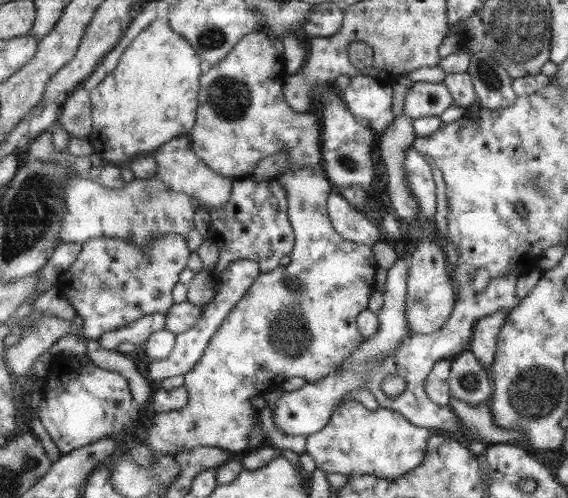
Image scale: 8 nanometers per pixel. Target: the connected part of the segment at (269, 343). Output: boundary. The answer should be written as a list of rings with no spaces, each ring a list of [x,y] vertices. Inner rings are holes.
[[[316,166],[316,168],[298,168],[298,170],[292,170],[292,172],[284,172],[278,178],[280,186],[284,188],[287,198],[287,214],[291,225],[293,226],[293,232],[295,235],[295,244],[293,252],[289,255],[292,261],[287,266],[279,265],[272,271],[260,273],[260,276],[254,280],[251,288],[244,294],[244,297],[233,310],[228,313],[228,316],[224,318],[224,322],[220,324],[218,332],[212,336],[210,342],[208,342],[208,348],[204,350],[204,355],[198,360],[196,367],[186,373],[184,376],[184,386],[188,390],[188,405],[180,409],[175,414],[154,414],[152,417],[152,426],[148,428],[148,432],[144,431],[144,438],[148,442],[148,446],[155,452],[160,454],[168,454],[168,456],[175,456],[178,450],[192,450],[192,448],[198,448],[198,446],[208,446],[216,448],[225,448],[230,451],[239,451],[248,448],[250,444],[250,436],[254,432],[254,426],[258,424],[259,413],[258,410],[252,405],[252,397],[262,395],[265,391],[275,389],[282,385],[282,382],[287,377],[303,377],[306,382],[311,383],[322,377],[329,379],[329,376],[334,373],[343,363],[344,360],[360,345],[360,341],[363,340],[363,336],[357,327],[357,316],[364,309],[368,308],[371,295],[376,290],[374,276],[378,269],[377,263],[374,259],[372,248],[364,244],[352,243],[345,240],[336,230],[333,228],[331,221],[328,219],[327,213],[327,200],[330,192],[334,191],[334,186],[328,182],[323,169]],[[296,280],[297,290],[293,292],[291,288],[291,281]]]

